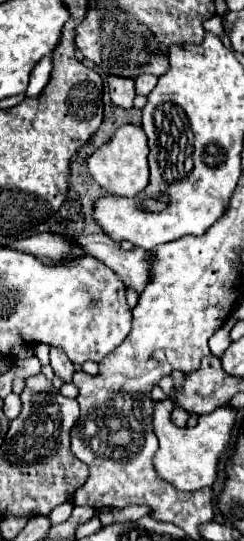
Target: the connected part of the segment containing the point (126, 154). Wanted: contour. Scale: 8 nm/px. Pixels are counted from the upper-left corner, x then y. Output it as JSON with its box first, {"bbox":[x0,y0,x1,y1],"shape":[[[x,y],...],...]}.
{"bbox":[87,124,149,198],"shape":[[[127,124],[117,128],[117,132],[113,134],[113,138],[103,144],[99,150],[95,150],[89,158],[87,158],[87,168],[89,174],[93,176],[93,180],[107,192],[113,196],[127,196],[127,198],[135,198],[141,190],[145,190],[145,186],[149,184],[149,166],[147,166],[147,138],[145,132],[139,126]]]}

